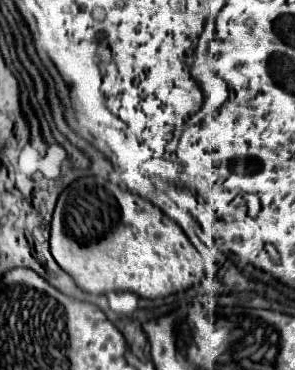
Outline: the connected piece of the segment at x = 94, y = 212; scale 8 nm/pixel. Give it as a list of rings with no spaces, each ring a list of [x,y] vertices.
[[[79,178],[57,200],[57,208],[51,222],[51,254],[55,262],[75,280],[75,284],[87,294],[109,292],[133,292],[147,300],[165,298],[169,294],[183,292],[203,280],[203,258],[191,246],[183,230],[167,218],[157,206],[145,198],[125,192],[119,186],[101,178]]]

